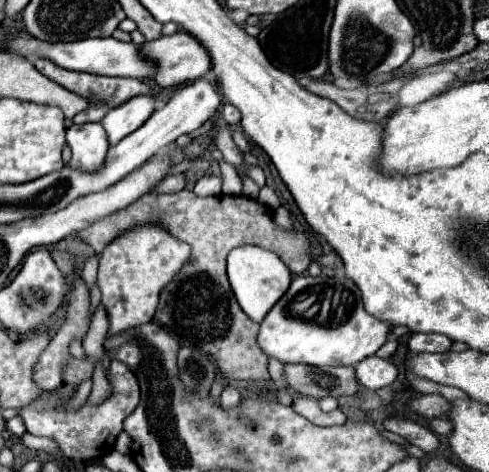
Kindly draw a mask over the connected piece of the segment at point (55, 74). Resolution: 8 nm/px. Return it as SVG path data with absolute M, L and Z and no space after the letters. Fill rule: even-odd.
M34 59L34 67L54 83L66 87L68 91L88 101L94 101L96 107L110 105L110 109L114 109L138 95L154 97L150 85L134 77L102 77L102 75L66 71L44 59Z

